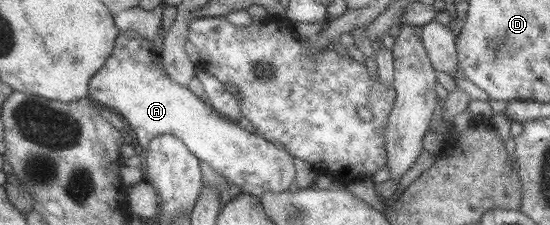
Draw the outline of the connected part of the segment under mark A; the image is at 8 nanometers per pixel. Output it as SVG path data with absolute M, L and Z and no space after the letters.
M119 34L115 38L114 50L105 63L97 69L87 83L87 97L101 107L115 109L129 123L136 135L138 145L147 147L147 142L159 134L171 134L185 144L189 151L200 161L205 161L213 172L235 184L241 193L261 196L263 193L282 193L293 183L295 168L293 158L282 146L267 141L257 133L250 133L239 127L236 121L222 116L203 100L195 96L188 86L179 85L165 73L161 57L161 47L155 47L143 37L132 37Z

